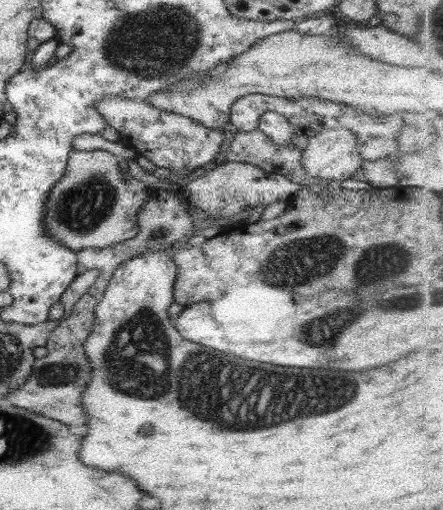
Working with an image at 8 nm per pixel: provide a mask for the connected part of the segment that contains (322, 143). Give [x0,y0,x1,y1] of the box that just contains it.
[300,127,363,183]

